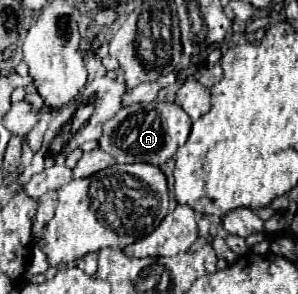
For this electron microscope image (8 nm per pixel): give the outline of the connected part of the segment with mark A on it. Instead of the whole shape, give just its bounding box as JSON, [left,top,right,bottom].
[99,102,191,166]

